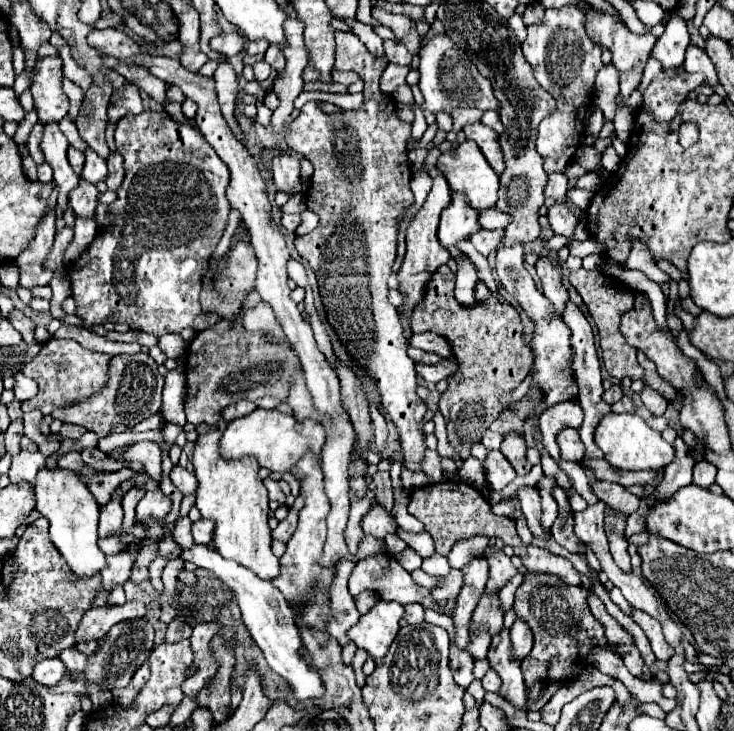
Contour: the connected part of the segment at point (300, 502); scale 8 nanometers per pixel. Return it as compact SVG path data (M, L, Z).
M304 496L300 498L296 498L296 502L294 502L294 506L288 510L288 516L286 516L286 520L282 520L282 522L278 522L278 526L276 526L276 530L272 532L272 538L275 540L280 540L280 542L288 542L290 540L290 536L294 534L294 530L296 530L296 524L298 524L298 512L304 508Z

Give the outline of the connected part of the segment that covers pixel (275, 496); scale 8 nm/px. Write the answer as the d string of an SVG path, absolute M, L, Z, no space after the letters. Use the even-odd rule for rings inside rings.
M264 478L264 486L266 486L266 490L268 490L270 500L276 500L276 502L284 504L284 492L280 490L280 484L278 484L278 482L274 482L272 478Z

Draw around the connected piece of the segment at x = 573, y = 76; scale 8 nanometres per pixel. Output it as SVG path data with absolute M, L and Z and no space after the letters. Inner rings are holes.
M562 6L558 10L546 10L544 20L540 24L528 26L528 38L522 44L524 58L532 66L538 84L552 94L558 108L540 122L536 150L544 158L544 170L548 174L546 198L560 202L566 198L568 178L564 176L564 168L572 162L574 152L580 148L584 134L584 118L592 104L594 78L602 68L600 46L592 44L592 40L584 32L584 12L576 6Z

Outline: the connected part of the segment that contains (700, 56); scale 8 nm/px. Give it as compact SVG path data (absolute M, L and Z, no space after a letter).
M694 44L688 46L686 50L686 60L684 60L684 70L686 72L702 72L708 78L708 86L716 88L718 80L716 80L716 70L712 60L706 56L706 52Z

